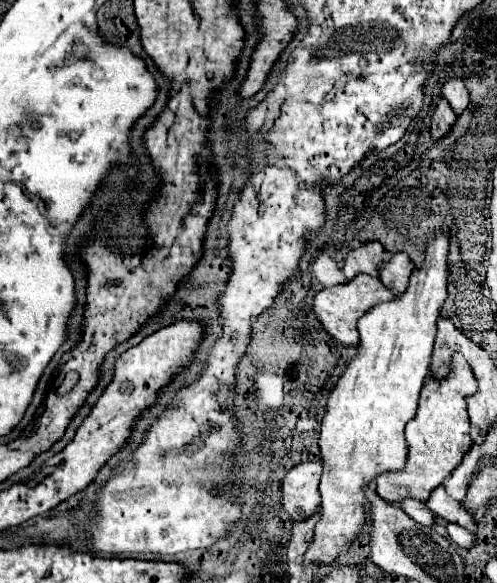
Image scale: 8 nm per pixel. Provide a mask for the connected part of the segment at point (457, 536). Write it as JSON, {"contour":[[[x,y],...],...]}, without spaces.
{"contour":[[[447,524],[447,532],[457,546],[461,546],[461,548],[473,548],[475,546],[475,534],[467,532],[465,528],[461,528],[457,524]]]}

